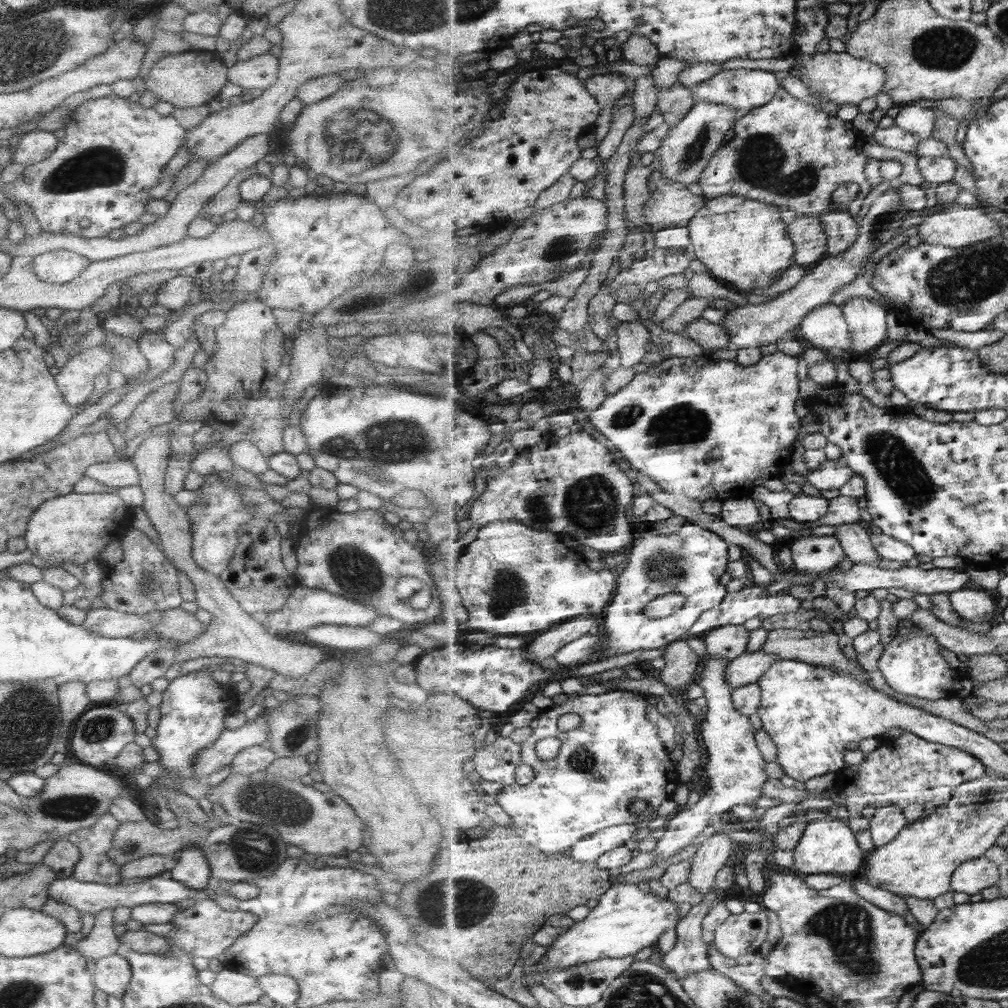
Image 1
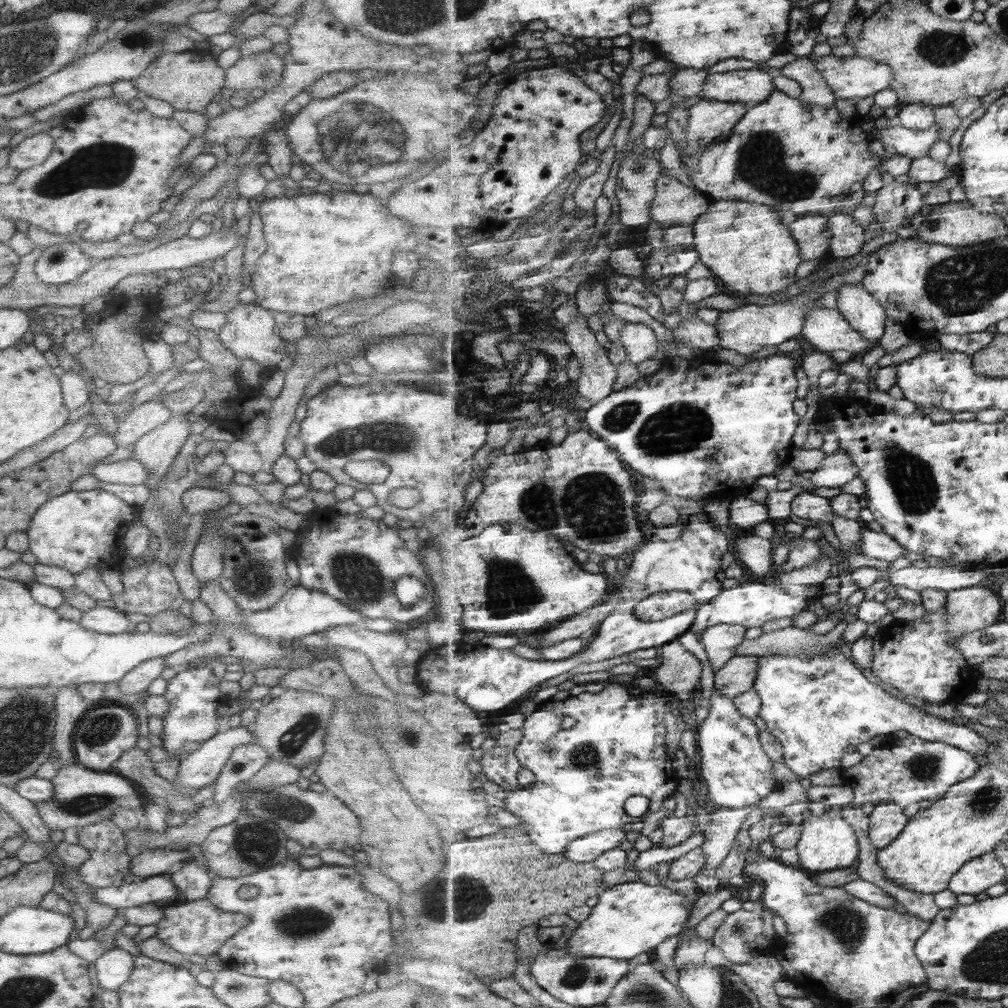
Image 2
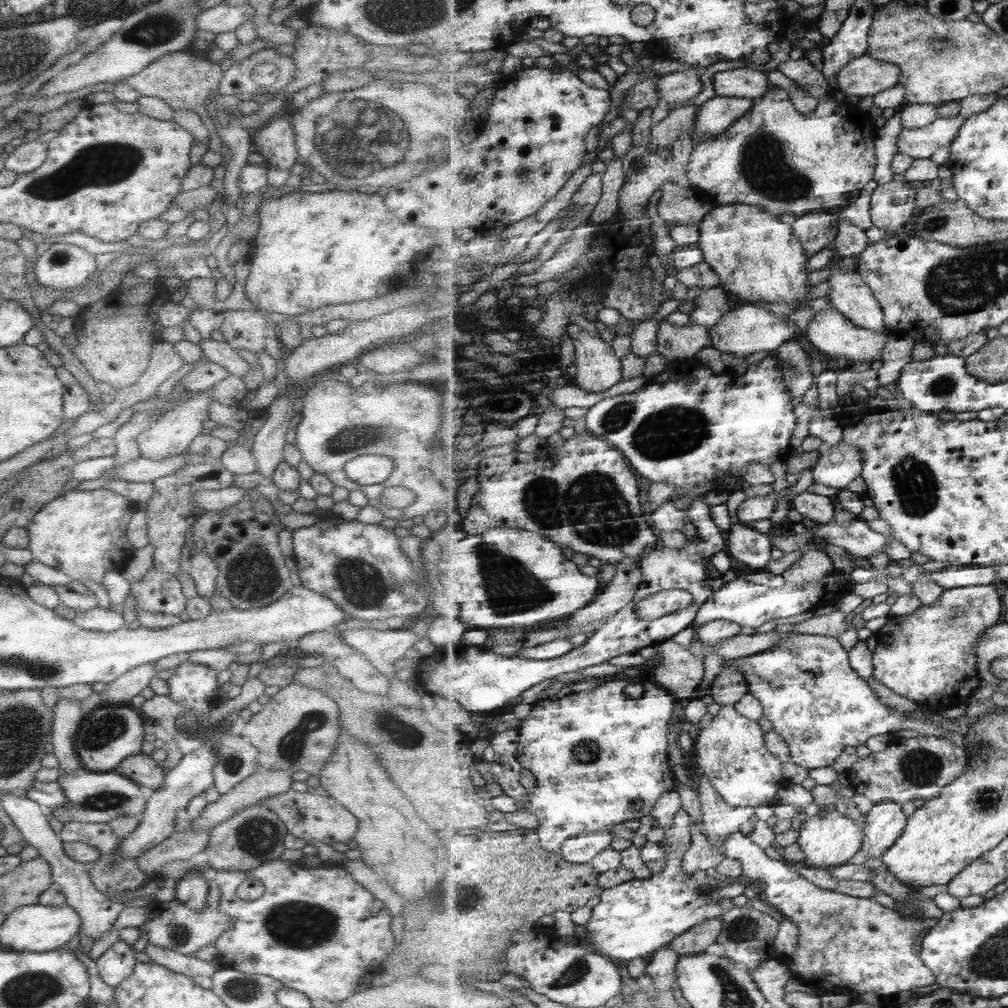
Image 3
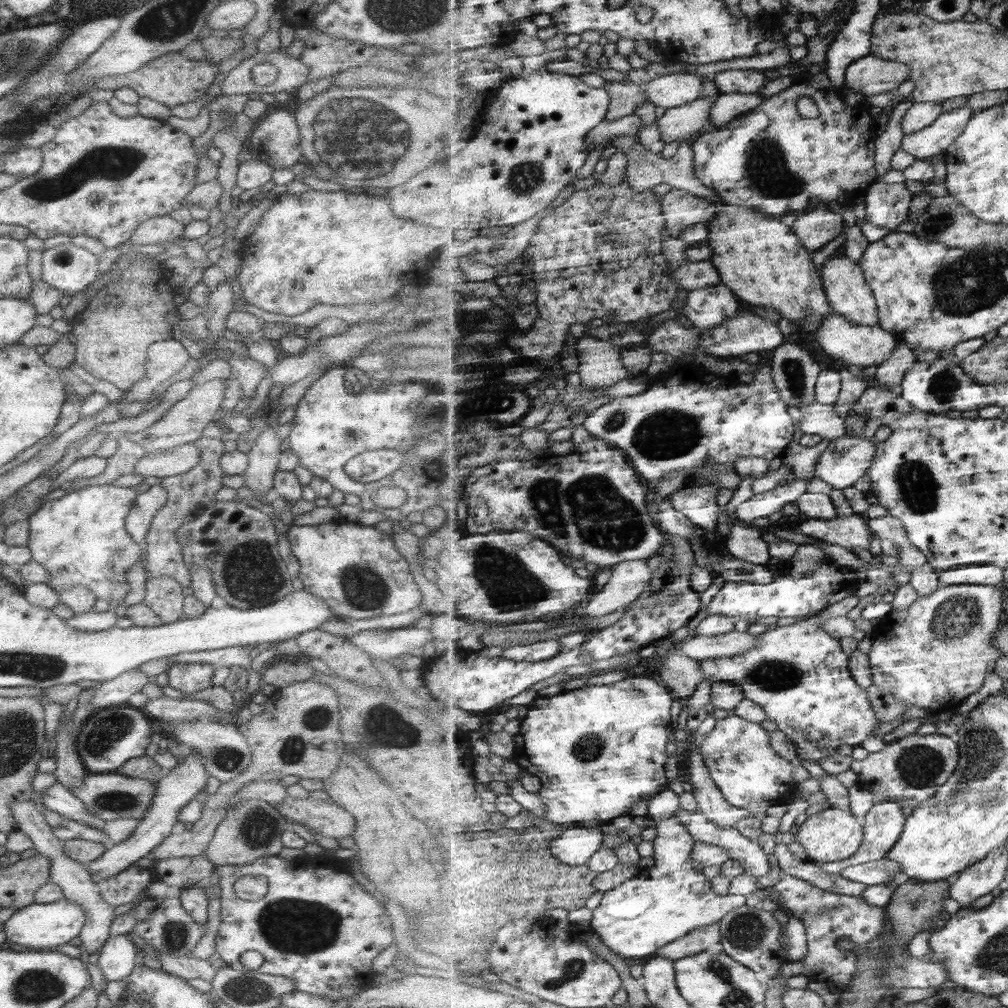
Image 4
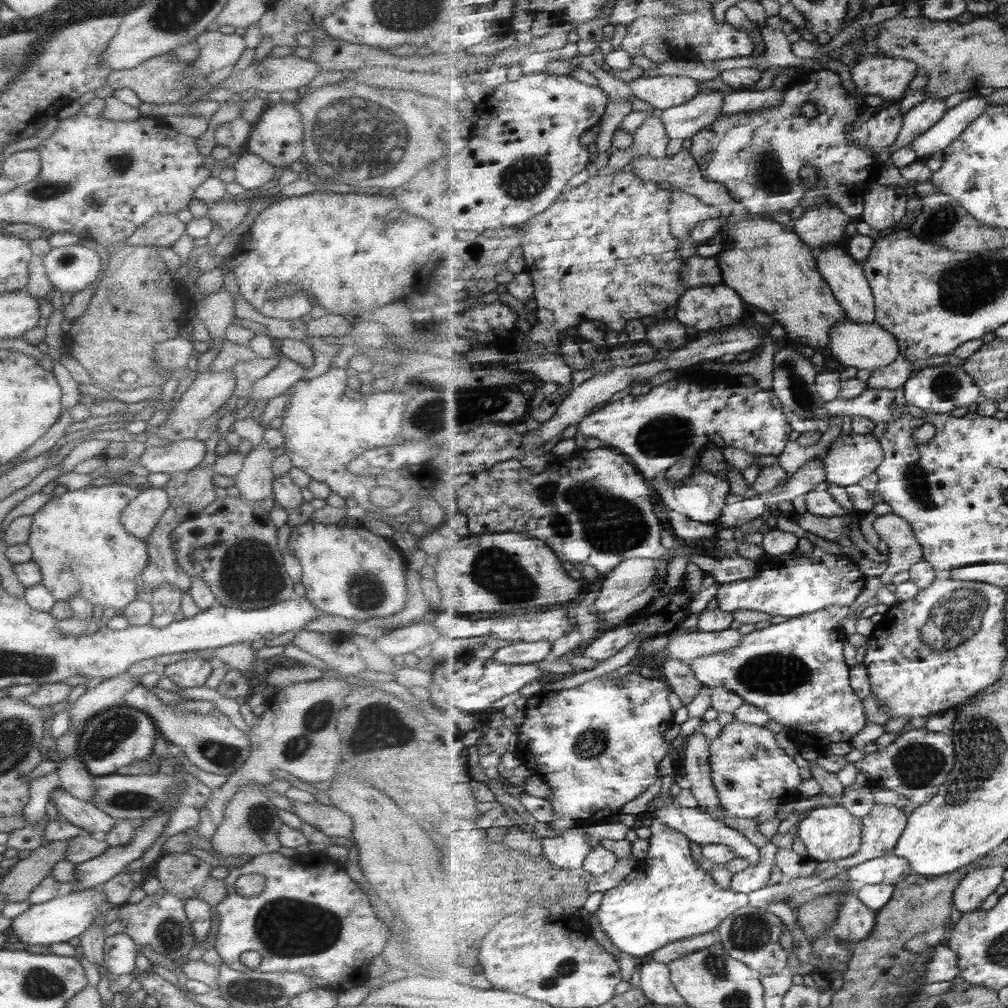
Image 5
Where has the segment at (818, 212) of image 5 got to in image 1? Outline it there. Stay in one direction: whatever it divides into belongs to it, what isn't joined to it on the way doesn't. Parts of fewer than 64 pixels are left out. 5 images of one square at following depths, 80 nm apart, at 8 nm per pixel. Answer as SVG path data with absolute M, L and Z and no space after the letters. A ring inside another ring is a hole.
M798 216L788 225L788 233L796 246L795 264L813 266L828 256L829 235L820 217Z

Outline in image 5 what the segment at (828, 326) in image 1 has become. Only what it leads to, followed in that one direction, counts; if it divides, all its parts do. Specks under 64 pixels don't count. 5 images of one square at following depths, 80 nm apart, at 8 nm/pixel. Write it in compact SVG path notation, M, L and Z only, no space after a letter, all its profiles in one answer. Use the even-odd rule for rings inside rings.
M849 319L840 320L830 332L829 350L845 367L853 366L859 370L879 371L893 364L901 353L898 337L887 332L877 323L858 323Z

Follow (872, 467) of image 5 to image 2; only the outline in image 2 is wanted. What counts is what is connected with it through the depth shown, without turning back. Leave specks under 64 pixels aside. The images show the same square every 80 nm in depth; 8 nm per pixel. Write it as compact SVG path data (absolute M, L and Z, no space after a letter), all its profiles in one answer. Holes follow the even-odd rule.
M840 448L834 455L826 455L821 463L819 468L808 474L814 486L841 489L859 477L858 466L845 449Z

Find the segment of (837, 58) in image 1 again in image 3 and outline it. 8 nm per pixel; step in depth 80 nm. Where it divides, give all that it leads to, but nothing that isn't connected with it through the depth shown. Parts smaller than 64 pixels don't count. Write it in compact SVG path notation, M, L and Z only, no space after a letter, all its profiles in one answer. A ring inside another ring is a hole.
M867 54L853 59L838 75L838 89L845 96L875 96L897 85L902 78L898 64L875 59Z

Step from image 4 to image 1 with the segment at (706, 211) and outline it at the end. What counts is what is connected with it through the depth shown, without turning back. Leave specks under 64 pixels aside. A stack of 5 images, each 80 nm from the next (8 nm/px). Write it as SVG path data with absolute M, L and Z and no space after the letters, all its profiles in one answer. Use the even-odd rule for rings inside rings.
M667 178L657 180L655 194L643 207L646 222L653 232L672 227L687 227L707 199L693 194L685 184Z

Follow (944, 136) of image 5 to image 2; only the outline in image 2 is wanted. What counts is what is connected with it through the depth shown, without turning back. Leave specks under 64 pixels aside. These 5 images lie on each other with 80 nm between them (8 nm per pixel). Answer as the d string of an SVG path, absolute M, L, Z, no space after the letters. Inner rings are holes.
M894 122L879 131L879 140L885 148L912 160L929 156L933 144L941 142L941 128L934 124L930 129L914 131Z

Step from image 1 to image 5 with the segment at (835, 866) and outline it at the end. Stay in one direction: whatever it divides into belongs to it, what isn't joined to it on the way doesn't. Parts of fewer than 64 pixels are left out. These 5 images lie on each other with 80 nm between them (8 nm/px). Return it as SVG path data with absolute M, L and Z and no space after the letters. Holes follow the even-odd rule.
M842 804L831 807L817 806L808 811L797 824L797 837L806 848L814 862L838 861L853 857L862 846L863 819L855 816Z

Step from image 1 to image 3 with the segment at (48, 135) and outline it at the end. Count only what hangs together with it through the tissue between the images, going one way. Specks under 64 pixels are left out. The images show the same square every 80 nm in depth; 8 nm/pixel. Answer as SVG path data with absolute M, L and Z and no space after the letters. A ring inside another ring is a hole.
M28 136L10 155L4 155L4 170L16 176L35 170L46 158L47 145L38 138Z

